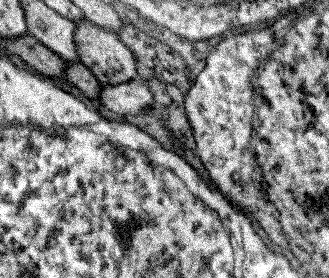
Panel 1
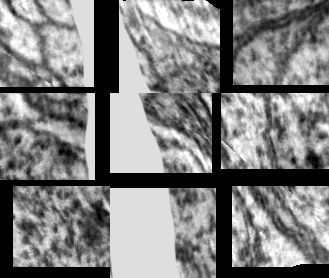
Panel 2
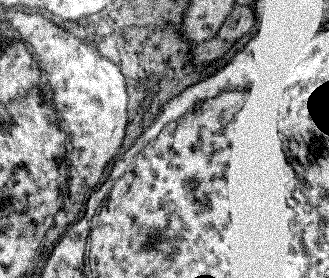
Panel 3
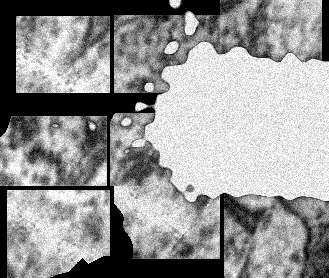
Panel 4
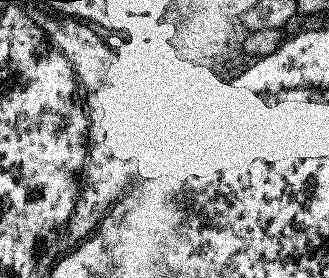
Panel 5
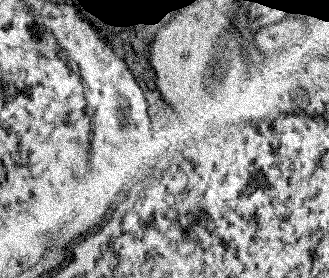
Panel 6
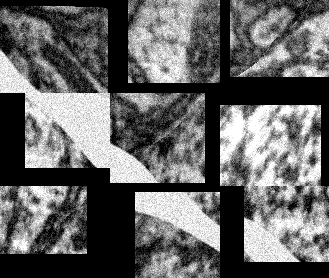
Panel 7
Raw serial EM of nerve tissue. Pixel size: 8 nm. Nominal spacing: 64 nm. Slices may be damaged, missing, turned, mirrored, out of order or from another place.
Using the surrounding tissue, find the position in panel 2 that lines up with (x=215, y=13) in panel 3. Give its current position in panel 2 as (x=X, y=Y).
(x=61, y=58)

